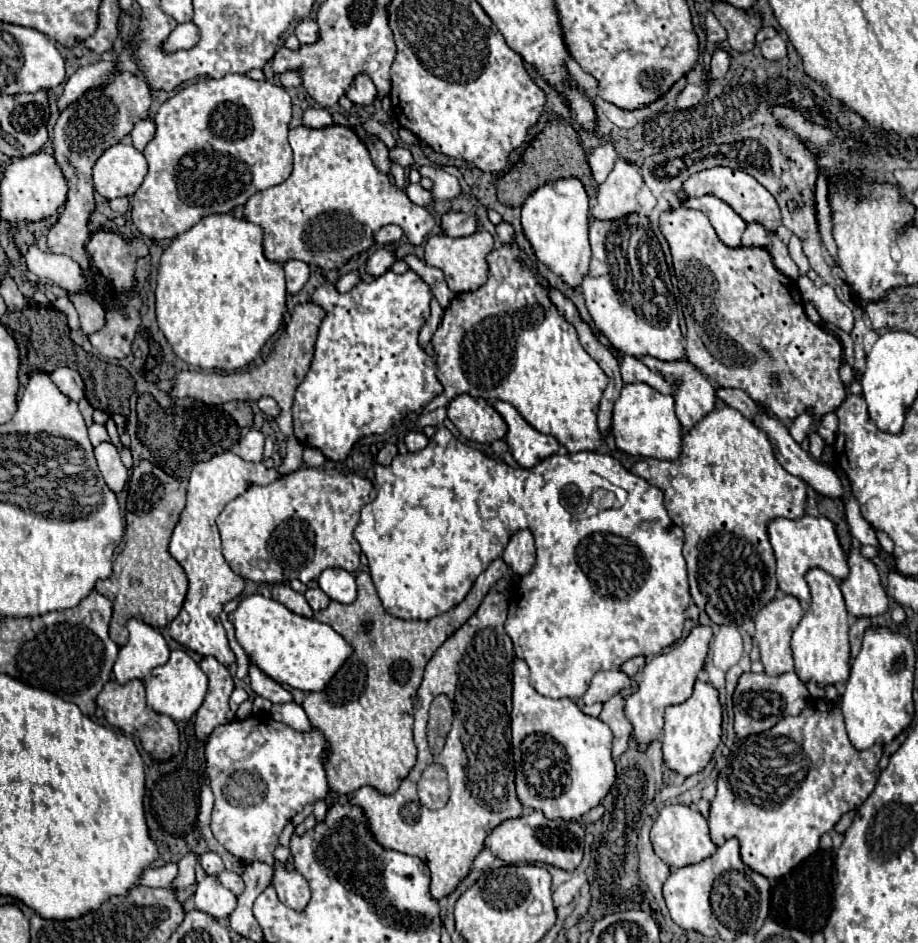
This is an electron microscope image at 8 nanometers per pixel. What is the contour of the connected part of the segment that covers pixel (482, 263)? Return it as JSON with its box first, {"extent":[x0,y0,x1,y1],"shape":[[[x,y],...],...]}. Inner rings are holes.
{"extent":[425,230,493,292],"shape":[[[479,230],[465,238],[449,238],[449,236],[431,236],[425,244],[425,262],[427,266],[435,266],[443,270],[445,282],[451,292],[471,292],[487,282],[487,254],[493,250],[493,236],[485,230]]]}

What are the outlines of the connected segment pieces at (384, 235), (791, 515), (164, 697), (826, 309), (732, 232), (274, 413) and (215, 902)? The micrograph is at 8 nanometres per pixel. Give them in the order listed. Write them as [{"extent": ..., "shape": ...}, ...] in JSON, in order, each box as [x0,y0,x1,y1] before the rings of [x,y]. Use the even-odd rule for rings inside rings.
[{"extent":[375,226,403,244],"shape":[[[383,226],[379,232],[377,232],[377,236],[375,236],[375,240],[377,240],[377,244],[395,244],[399,238],[403,236],[403,232],[401,232],[401,228],[397,228],[397,226]]]},{"extent":[631,406,807,626],"shape":[[[721,406],[709,412],[683,436],[683,450],[677,460],[667,462],[641,458],[635,462],[631,472],[663,492],[671,520],[685,532],[683,556],[689,570],[693,602],[719,626],[741,626],[745,620],[753,620],[755,614],[777,596],[775,556],[767,536],[767,526],[775,518],[799,520],[805,516],[807,506],[807,484],[783,470],[773,456],[773,448],[765,432],[761,432],[751,420],[745,420],[745,416],[735,408]]]},{"extent":[145,650,207,722],"shape":[[[175,650],[171,652],[167,664],[157,666],[153,670],[151,680],[145,684],[145,690],[147,690],[147,706],[153,712],[165,714],[175,722],[181,722],[181,720],[189,720],[201,706],[207,692],[207,676],[191,656],[187,656],[183,650]]]},{"extent":[797,274,853,332],"shape":[[[805,274],[797,278],[797,286],[799,286],[805,302],[813,304],[815,310],[819,312],[819,316],[825,322],[831,322],[831,324],[839,326],[843,332],[851,332],[851,328],[853,328],[853,314],[835,296],[835,290],[831,286],[827,286],[827,284],[815,286],[815,282],[809,276],[805,276]]]},{"extent":[685,196,745,248],"shape":[[[715,196],[687,198],[685,202],[689,204],[689,208],[697,208],[711,220],[711,224],[723,244],[733,244],[733,248],[737,248],[737,244],[741,244],[741,234],[745,230],[745,222],[729,204],[725,204],[723,200],[719,200]]]},{"extent":[257,398,281,418],"shape":[[[261,398],[261,400],[257,402],[257,406],[261,408],[261,412],[265,412],[265,414],[271,416],[271,418],[277,418],[279,412],[281,412],[279,404],[277,404],[273,398]]]},{"extent":[195,876,237,920],"shape":[[[205,876],[195,890],[195,906],[197,910],[217,920],[223,920],[237,906],[237,896],[229,888],[225,888],[215,876]]]}]

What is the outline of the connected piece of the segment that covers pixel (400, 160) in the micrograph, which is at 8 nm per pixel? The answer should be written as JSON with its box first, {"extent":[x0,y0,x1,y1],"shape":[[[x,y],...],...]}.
{"extent":[389,148,413,168],"shape":[[[391,148],[389,150],[389,158],[393,160],[393,162],[397,162],[397,164],[401,164],[403,168],[405,166],[413,166],[413,156],[411,156],[411,152],[409,152],[409,148]]]}

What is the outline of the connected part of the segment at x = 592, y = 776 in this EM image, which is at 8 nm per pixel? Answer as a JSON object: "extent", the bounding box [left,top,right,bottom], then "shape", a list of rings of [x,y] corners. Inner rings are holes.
{"extent":[513,658,615,820],"shape":[[[515,658],[513,662],[513,760],[515,760],[515,792],[523,806],[543,812],[549,820],[579,820],[585,812],[595,808],[611,790],[615,782],[615,762],[611,756],[613,734],[605,722],[591,718],[579,710],[569,698],[551,700],[541,696],[529,682],[529,666],[525,660]]]}

